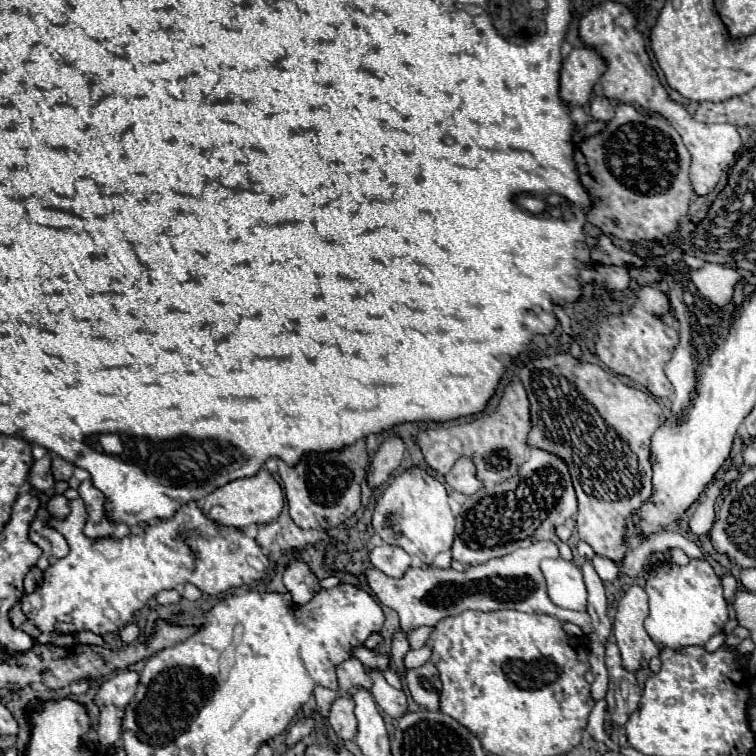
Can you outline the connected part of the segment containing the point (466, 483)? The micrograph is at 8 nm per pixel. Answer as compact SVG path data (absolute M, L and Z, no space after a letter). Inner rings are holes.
M458 459L456 465L444 475L446 483L458 491L458 493L464 493L464 495L474 495L482 483L476 479L476 475L472 475L472 461L470 459Z

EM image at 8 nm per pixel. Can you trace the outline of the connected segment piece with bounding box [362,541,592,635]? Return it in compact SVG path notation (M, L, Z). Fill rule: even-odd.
M536 541L532 543L532 547L516 549L512 555L490 559L488 563L468 567L462 573L454 569L422 571L422 569L410 567L402 579L392 579L384 575L382 571L376 571L374 567L368 567L362 575L366 577L366 583L374 591L376 599L400 615L402 633L410 633L422 625L434 627L440 619L460 615L468 609L478 609L478 611L516 609L516 611L526 611L526 613L546 613L546 615L560 619L562 623L564 621L576 623L588 635L588 631L592 631L588 613L568 611L568 609L556 607L550 601L546 593L546 581L540 571L540 561L546 557L550 559L558 557L558 545L554 541Z

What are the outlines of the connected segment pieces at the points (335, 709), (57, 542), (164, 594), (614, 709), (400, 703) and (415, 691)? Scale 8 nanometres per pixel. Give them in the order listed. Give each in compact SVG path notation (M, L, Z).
M340 695L332 707L328 717L330 727L342 741L352 741L356 737L356 717L354 717L354 701L348 695Z
M34 519L30 523L28 535L30 535L30 541L42 549L42 557L38 561L38 567L42 571L48 569L52 563L56 563L58 559L62 559L68 553L66 539L58 531L52 531L50 527L46 527L46 523L40 519Z
M168 589L168 591L160 591L154 599L158 605L172 605L172 603L180 601L180 593L174 589Z
M614 643L606 645L606 669L610 675L610 685L606 693L608 701L608 717L614 721L616 727L624 727L628 715L636 711L640 701L640 687L636 677L630 671L620 667L620 651Z
M372 671L372 693L378 705L390 715L390 717L402 717L406 713L406 695L400 689L394 689L382 679L380 671Z
M426 661L418 669L410 669L406 679L408 679L408 691L412 699L420 707L428 711L436 711L440 703L440 677L432 661Z

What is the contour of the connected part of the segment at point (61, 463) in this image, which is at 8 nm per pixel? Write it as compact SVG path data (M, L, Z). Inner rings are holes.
M60 457L52 459L52 475L54 475L56 481L68 481L72 477L72 473L74 473L72 463L68 463L68 461L60 459Z

